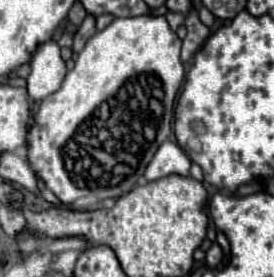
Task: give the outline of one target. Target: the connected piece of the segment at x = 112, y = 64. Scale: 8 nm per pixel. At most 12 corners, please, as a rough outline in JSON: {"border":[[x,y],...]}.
{"border":[[115,18],[33,114],[63,202],[135,188],[171,134],[181,40]]}

